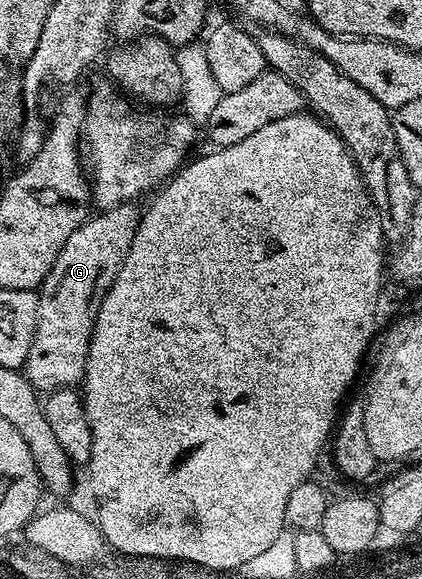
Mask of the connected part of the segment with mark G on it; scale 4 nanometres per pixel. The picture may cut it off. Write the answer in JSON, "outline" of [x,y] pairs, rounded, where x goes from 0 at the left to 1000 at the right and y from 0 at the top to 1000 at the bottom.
{"outline":[[[313,351],[273,354],[268,361],[249,361],[211,373],[209,380],[197,382],[182,392],[175,406],[166,406],[166,413],[156,413],[156,427],[147,427],[147,434],[137,434],[137,440],[128,447],[128,461],[118,461],[109,482],[95,491],[85,577],[81,592],[71,599],[71,613],[55,634],[55,642],[88,675],[168,672],[197,660],[213,585],[223,579],[223,558],[232,537],[242,530],[242,516],[251,516],[289,454],[308,434],[308,420],[318,420],[322,396],[332,389],[336,368],[329,359],[322,363],[322,358]]]}

